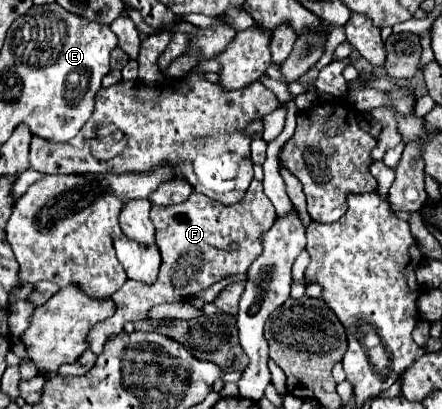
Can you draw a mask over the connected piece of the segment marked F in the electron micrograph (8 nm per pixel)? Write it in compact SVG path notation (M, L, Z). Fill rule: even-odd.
M254 179L250 189L246 191L246 197L236 205L228 207L214 199L208 199L206 195L192 193L184 203L172 207L152 205L150 219L156 227L156 245L162 253L160 275L152 285L126 281L116 291L116 295L112 295L116 303L116 313L104 323L92 327L92 331L88 333L88 347L96 355L102 353L102 347L108 337L122 331L126 321L146 319L146 313L152 305L190 299L190 295L208 289L224 277L244 273L250 263L260 255L260 237L272 227L276 211L270 199L264 195L262 183Z

